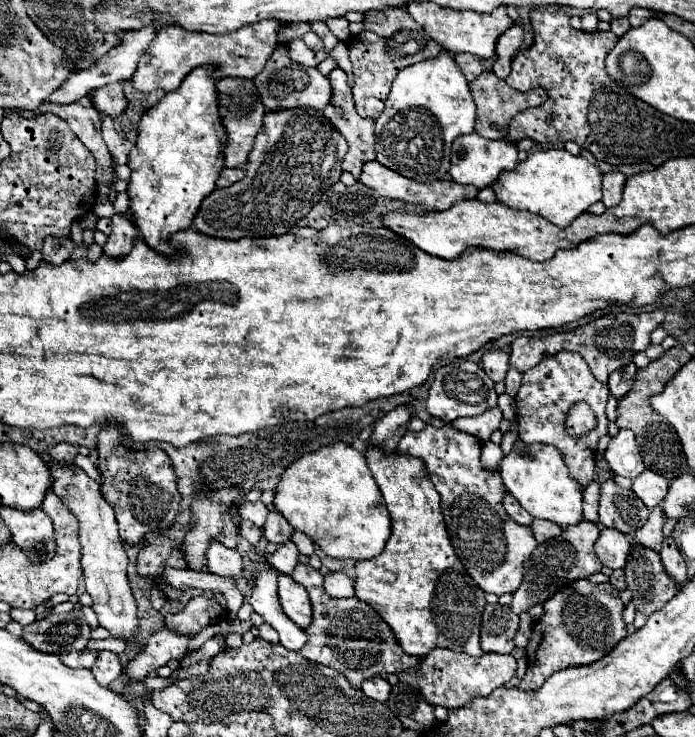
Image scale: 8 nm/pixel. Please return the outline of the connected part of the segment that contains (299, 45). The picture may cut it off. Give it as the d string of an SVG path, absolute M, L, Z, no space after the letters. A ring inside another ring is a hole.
M292 39L292 41L284 43L284 47L288 51L288 57L294 63L300 63L300 65L306 65L306 67L316 67L322 59L326 59L324 51L312 51L310 47L304 45L302 39Z

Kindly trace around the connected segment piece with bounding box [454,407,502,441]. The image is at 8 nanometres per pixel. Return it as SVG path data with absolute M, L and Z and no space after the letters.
M494 407L478 417L458 419L458 421L454 421L454 427L478 437L480 441L490 441L490 435L500 427L500 421L502 421L502 413L498 407Z

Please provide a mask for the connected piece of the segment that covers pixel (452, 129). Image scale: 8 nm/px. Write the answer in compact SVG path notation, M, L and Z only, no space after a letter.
M440 53L434 59L402 69L392 83L386 107L376 125L376 161L400 175L430 183L448 177L450 147L460 135L474 131L476 109L468 81L454 65L452 55Z

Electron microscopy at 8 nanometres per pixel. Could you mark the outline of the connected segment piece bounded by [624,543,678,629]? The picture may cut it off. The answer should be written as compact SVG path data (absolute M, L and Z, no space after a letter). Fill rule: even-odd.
M632 543L632 547L630 547L628 561L624 565L624 577L626 577L628 589L632 591L632 603L636 605L636 619L634 619L636 629L640 629L654 611L662 609L666 605L666 601L670 601L672 595L678 593L676 581L662 567L660 553L654 549L646 549L642 545L636 545L636 543Z

